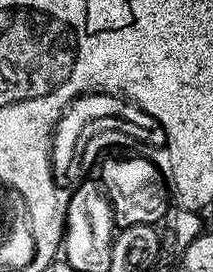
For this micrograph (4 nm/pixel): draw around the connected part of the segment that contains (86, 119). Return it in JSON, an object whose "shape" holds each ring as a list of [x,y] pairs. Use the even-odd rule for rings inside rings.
{"shape":[[[84,93],[65,108],[53,132],[53,146],[49,152],[49,162],[53,172],[53,181],[58,189],[69,191],[78,184],[77,173],[82,172],[81,152],[85,150],[85,145],[93,136],[99,136],[108,129],[125,129],[125,133],[133,133],[135,139],[149,137],[149,141],[154,143],[163,141],[161,122],[147,115],[147,111],[143,111],[132,101],[127,101],[116,93]]]}

